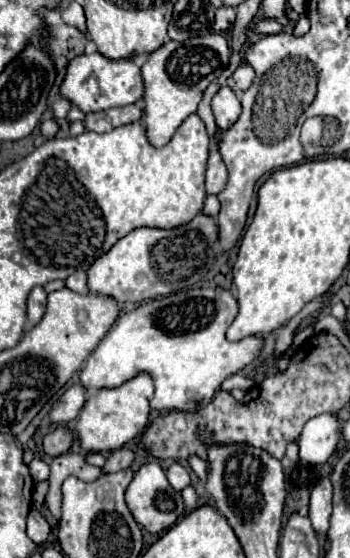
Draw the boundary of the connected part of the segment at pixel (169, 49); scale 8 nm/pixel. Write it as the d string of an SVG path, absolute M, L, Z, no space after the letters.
M209 33L191 37L183 43L169 41L151 53L147 63L141 67L145 81L145 109L143 123L147 125L147 137L155 147L163 147L171 141L177 127L197 111L203 91L211 81L215 81L227 67L231 57L229 43L223 35Z

